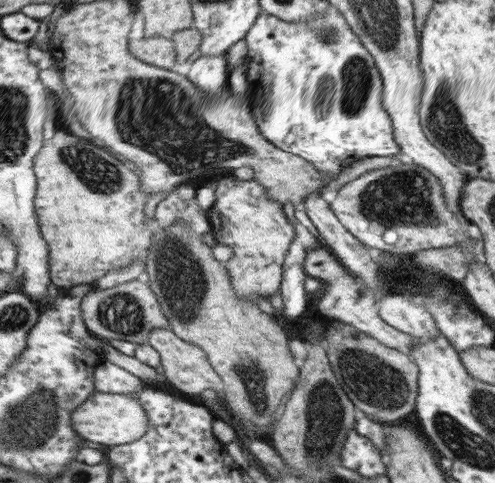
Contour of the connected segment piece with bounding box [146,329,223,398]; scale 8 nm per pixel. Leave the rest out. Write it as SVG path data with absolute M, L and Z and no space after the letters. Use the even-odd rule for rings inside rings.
M153 329L146 345L151 346L159 354L159 364L163 368L163 376L175 392L196 398L207 388L211 388L215 392L222 389L221 378L217 376L217 372L213 370L212 366L209 366L209 360L205 358L203 350L181 341L172 331Z

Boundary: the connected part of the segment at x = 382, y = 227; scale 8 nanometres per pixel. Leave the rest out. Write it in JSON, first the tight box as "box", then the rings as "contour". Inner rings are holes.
{"box":[329,162,468,256],"contour":[[[413,162],[409,164],[392,163],[385,168],[365,172],[345,183],[337,191],[333,201],[329,203],[329,208],[343,228],[347,232],[351,232],[371,252],[408,256],[417,251],[461,245],[468,236],[465,226],[459,224],[459,220],[453,216],[453,212],[447,210],[439,180],[431,172],[427,172],[425,168],[421,168]]]}

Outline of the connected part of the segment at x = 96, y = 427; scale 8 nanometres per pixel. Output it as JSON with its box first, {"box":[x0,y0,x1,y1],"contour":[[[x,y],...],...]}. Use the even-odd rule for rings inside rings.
{"box":[71,390,149,447],"contour":[[[95,390],[71,414],[73,430],[83,440],[97,442],[105,447],[132,443],[139,437],[145,436],[145,429],[149,429],[144,411],[126,394],[111,394]]]}

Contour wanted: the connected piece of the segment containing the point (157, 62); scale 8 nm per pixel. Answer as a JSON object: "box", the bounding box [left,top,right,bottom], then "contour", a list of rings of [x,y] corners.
{"box":[129,35,175,70],"contour":[[[154,35],[142,37],[139,40],[129,40],[129,50],[140,59],[140,62],[150,66],[169,70],[175,59],[173,42],[168,36]]]}

